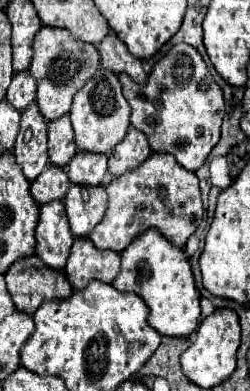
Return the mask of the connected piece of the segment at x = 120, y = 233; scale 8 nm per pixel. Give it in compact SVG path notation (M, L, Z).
M153 152L149 160L139 168L119 178L111 178L107 194L107 214L89 236L99 250L123 252L139 234L151 228L159 230L161 236L167 238L173 246L185 248L189 236L197 230L203 218L199 178L195 176L195 172L181 168L171 154Z

